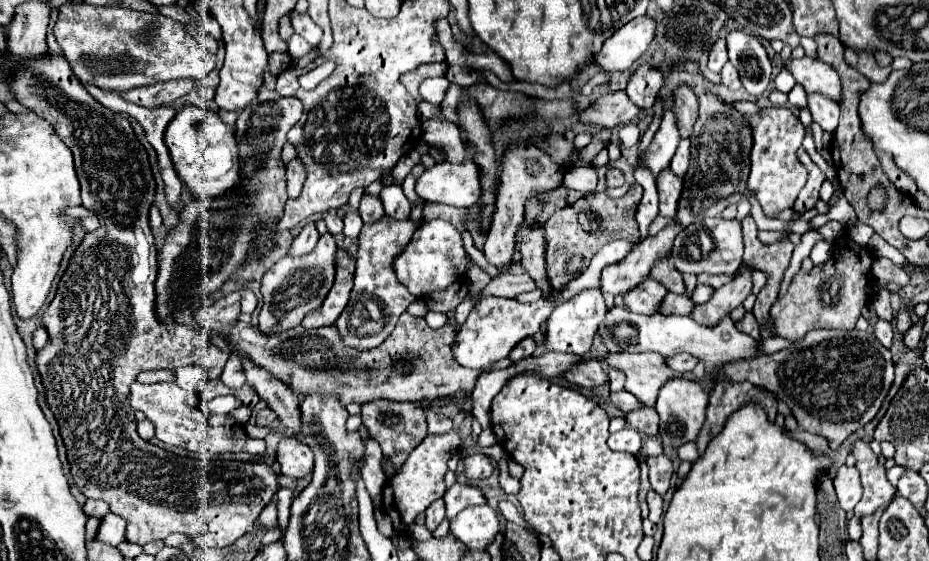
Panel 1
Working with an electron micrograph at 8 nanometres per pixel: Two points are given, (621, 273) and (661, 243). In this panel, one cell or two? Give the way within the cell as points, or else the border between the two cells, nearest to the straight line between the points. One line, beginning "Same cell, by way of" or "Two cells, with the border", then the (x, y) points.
Same cell, by way of (633, 271)

